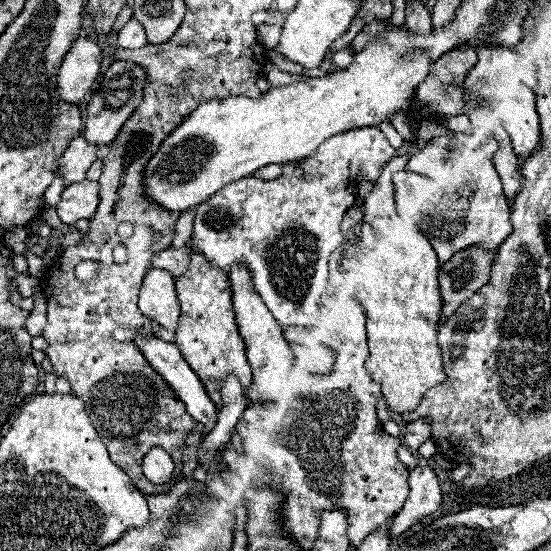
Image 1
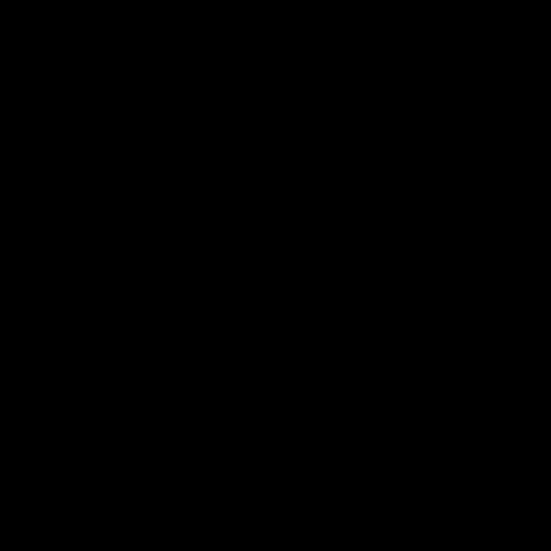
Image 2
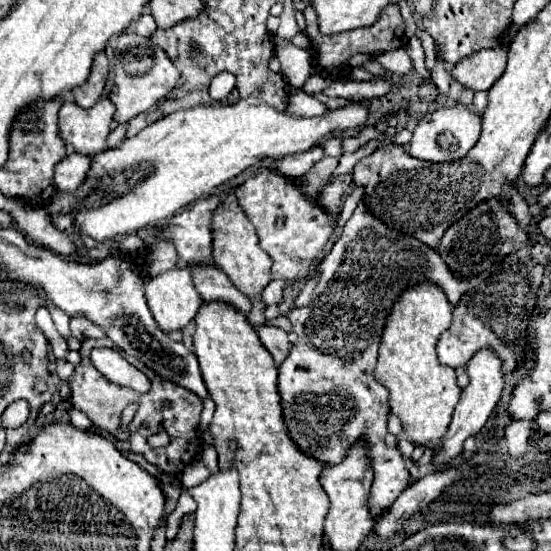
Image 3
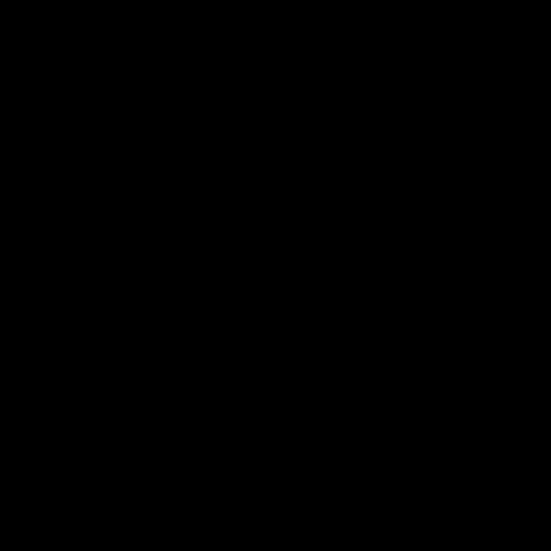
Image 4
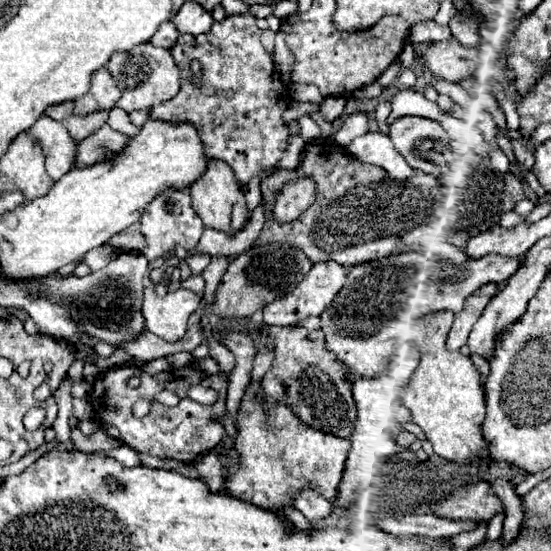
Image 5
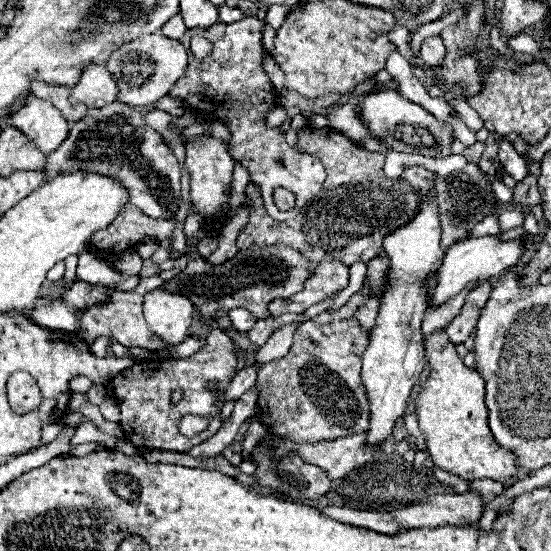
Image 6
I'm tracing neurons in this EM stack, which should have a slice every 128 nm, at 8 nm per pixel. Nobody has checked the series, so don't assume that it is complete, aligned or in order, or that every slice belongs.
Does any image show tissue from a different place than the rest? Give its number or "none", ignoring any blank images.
none

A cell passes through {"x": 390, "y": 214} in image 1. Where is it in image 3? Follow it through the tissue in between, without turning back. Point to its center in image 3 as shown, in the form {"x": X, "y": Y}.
{"x": 330, "y": 400}

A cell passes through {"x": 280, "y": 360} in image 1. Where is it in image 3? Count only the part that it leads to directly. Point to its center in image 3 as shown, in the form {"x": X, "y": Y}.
{"x": 237, "y": 252}

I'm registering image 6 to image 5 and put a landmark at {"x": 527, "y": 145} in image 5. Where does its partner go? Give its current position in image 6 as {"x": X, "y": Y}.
{"x": 526, "y": 152}

